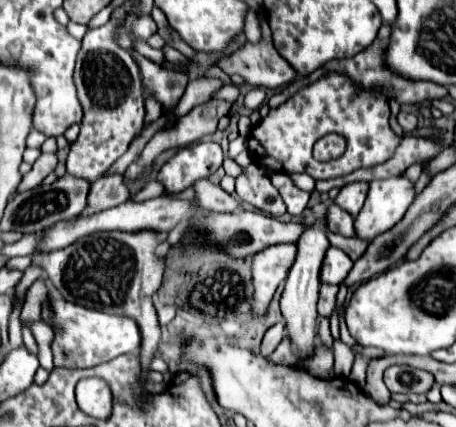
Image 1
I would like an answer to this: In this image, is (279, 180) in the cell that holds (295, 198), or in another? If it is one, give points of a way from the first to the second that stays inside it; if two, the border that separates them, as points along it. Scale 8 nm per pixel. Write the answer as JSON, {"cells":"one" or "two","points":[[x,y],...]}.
{"cells":"one","points":[[287,199],[288,182]]}

